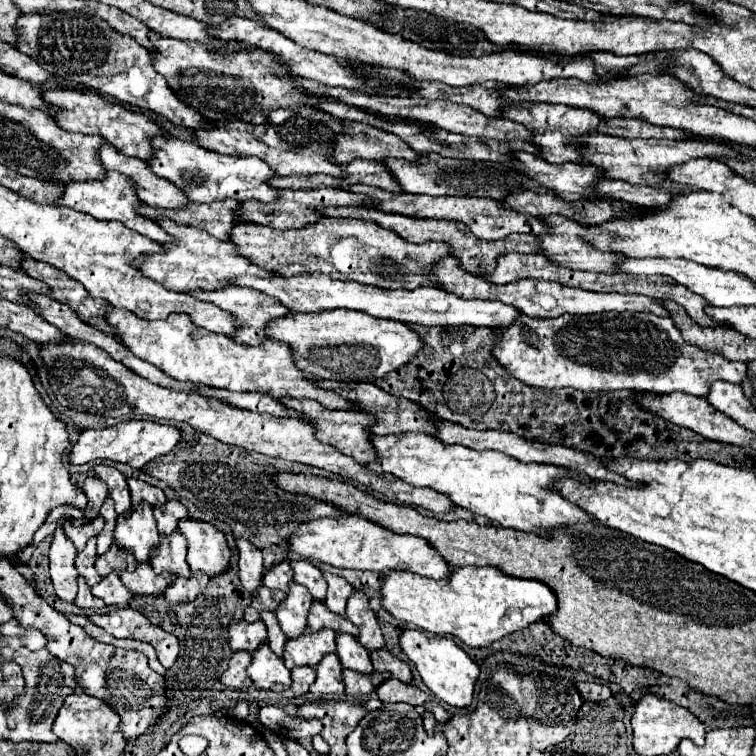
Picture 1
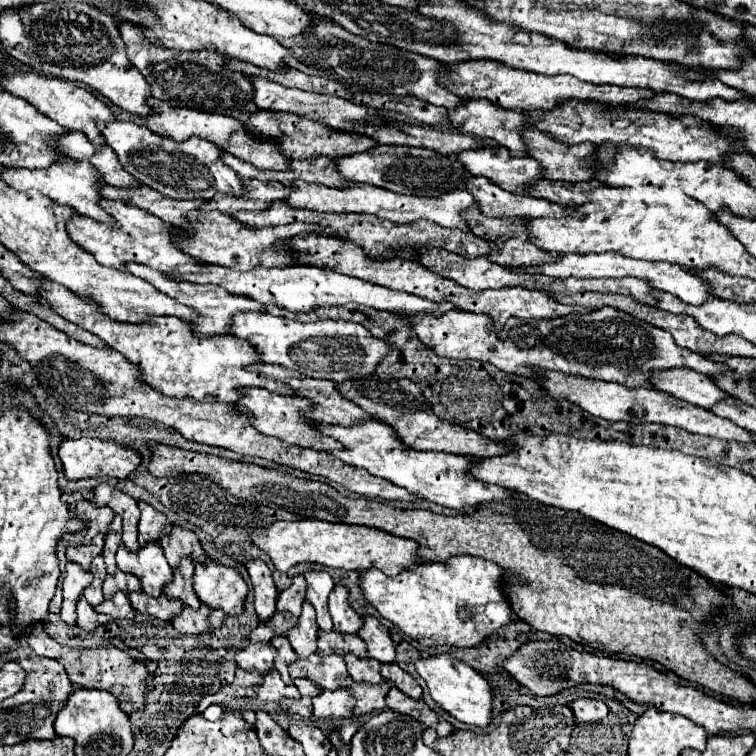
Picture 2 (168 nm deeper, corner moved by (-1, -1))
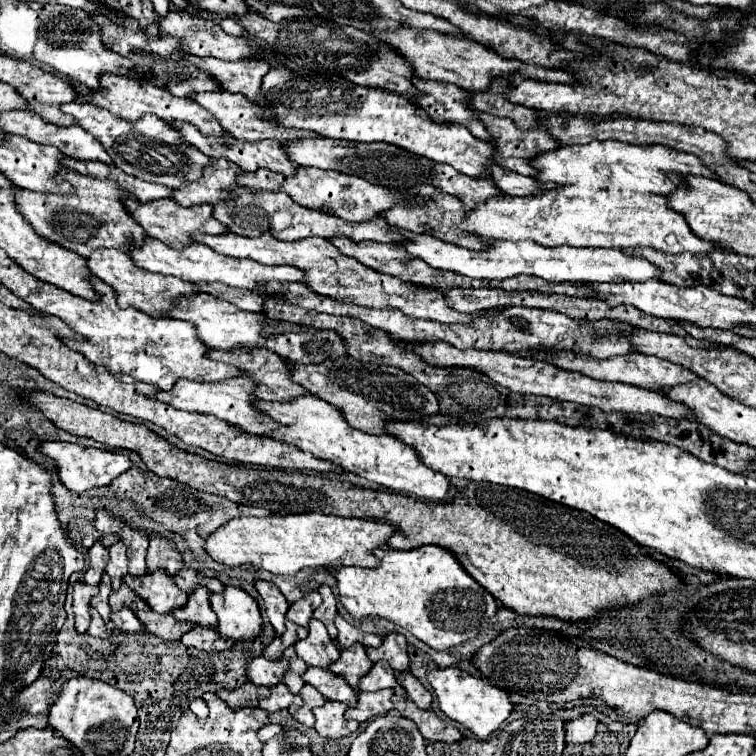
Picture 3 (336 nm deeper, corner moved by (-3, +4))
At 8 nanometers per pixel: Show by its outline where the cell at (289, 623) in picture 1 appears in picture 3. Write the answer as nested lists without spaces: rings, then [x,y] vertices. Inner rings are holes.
[[[311,619],[309,635],[307,639],[295,643],[295,651],[309,667],[329,669],[329,665],[339,659],[339,649],[327,635],[327,629],[323,627],[323,623],[319,623],[317,619]]]

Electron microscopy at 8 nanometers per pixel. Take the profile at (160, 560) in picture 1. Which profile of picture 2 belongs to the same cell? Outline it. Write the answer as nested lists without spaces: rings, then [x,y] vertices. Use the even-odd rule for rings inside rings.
[[[183,558],[179,562],[179,566],[175,566],[173,570],[173,580],[165,584],[165,594],[169,594],[169,598],[179,598],[183,604],[189,604],[191,608],[199,608],[199,598],[193,592],[193,562],[191,558]]]

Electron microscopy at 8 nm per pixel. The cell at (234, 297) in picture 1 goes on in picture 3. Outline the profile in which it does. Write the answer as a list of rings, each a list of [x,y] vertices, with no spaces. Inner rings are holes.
[[[115,249],[93,251],[87,257],[87,267],[89,267],[91,275],[99,277],[101,281],[105,281],[107,285],[113,287],[119,307],[123,307],[123,309],[135,307],[135,309],[145,311],[155,317],[165,317],[167,307],[171,307],[171,303],[177,299],[177,295],[195,295],[197,293],[197,287],[193,283],[187,283],[187,281],[181,281],[175,277],[167,277],[167,275],[159,275],[159,273],[151,273],[151,271],[143,271],[141,267],[135,267],[135,263],[131,263],[127,253],[115,251]]]

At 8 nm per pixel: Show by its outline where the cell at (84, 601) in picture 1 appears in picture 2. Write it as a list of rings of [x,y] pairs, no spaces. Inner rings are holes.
[[[81,596],[77,602],[77,626],[81,626],[83,630],[93,630],[99,624],[97,616],[99,614],[93,610],[93,606]]]

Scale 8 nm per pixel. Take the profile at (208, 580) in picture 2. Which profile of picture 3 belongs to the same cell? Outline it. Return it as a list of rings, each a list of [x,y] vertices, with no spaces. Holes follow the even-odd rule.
[[[225,587],[223,595],[211,595],[211,607],[219,617],[221,639],[235,643],[257,639],[263,631],[259,607],[251,595],[239,587]]]

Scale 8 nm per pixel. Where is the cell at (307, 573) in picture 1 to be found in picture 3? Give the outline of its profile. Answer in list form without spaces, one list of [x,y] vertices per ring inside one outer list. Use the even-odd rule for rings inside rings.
[[[321,585],[319,587],[319,593],[323,597],[323,603],[319,609],[315,609],[313,617],[319,619],[327,631],[329,631],[329,637],[335,641],[337,639],[337,629],[335,629],[335,617],[337,617],[337,603],[335,603],[335,595],[333,591],[327,587],[327,585]]]

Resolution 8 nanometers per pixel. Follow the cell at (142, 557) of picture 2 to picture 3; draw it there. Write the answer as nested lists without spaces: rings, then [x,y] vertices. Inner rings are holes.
[[[161,569],[155,573],[147,573],[143,579],[131,579],[131,575],[127,575],[123,581],[153,611],[157,611],[161,615],[173,613],[175,609],[181,609],[187,603],[187,595],[183,595],[183,591],[179,591],[179,587],[173,583],[173,579],[167,577],[165,571],[161,571]]]

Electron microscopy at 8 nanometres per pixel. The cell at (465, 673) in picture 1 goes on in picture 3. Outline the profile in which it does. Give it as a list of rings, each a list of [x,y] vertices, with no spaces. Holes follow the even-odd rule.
[[[447,667],[447,669],[435,669],[427,675],[437,699],[439,699],[439,707],[441,711],[461,723],[463,727],[467,727],[471,733],[475,733],[479,739],[487,739],[493,731],[499,729],[499,725],[515,711],[513,703],[509,701],[507,693],[493,687],[491,683],[483,681],[483,679],[475,679],[471,675],[467,675],[465,671],[457,669],[457,667]]]

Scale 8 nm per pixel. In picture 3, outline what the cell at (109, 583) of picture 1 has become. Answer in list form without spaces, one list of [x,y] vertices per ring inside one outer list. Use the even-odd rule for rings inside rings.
[[[123,609],[119,613],[111,613],[107,629],[123,631],[123,633],[143,633],[145,625],[135,617],[135,613],[131,609]]]

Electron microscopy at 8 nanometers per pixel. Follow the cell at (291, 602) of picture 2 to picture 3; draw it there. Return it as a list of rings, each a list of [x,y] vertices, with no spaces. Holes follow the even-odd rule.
[[[317,591],[309,593],[305,599],[293,603],[287,611],[287,619],[301,625],[301,627],[309,627],[309,621],[313,617],[313,611],[321,605],[321,595]]]

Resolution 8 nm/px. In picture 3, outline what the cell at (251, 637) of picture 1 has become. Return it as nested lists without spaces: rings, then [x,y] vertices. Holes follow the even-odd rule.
[[[255,657],[247,667],[249,681],[263,687],[275,687],[277,683],[283,681],[283,675],[287,671],[289,671],[289,663],[285,659],[269,661],[265,657]]]

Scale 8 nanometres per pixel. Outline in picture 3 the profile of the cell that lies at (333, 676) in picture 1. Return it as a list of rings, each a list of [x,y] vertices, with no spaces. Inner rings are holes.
[[[327,701],[325,705],[313,709],[315,713],[315,731],[325,739],[341,739],[355,732],[360,723],[355,720],[346,720],[343,717],[345,707],[341,703]]]

